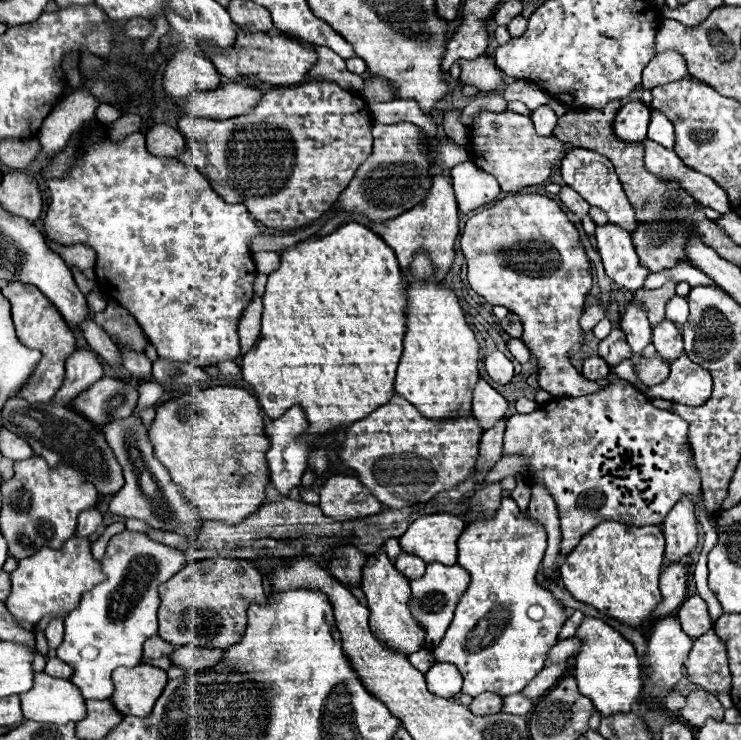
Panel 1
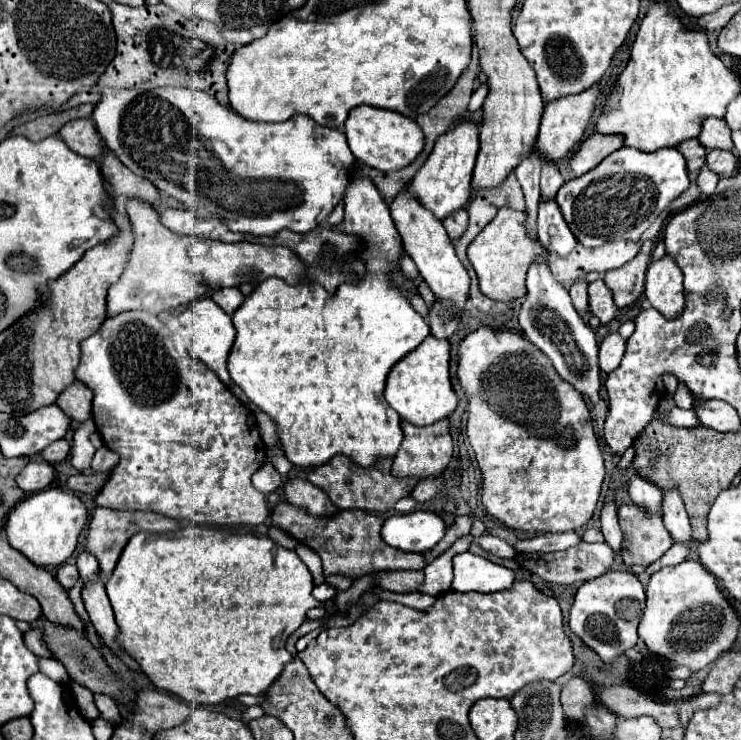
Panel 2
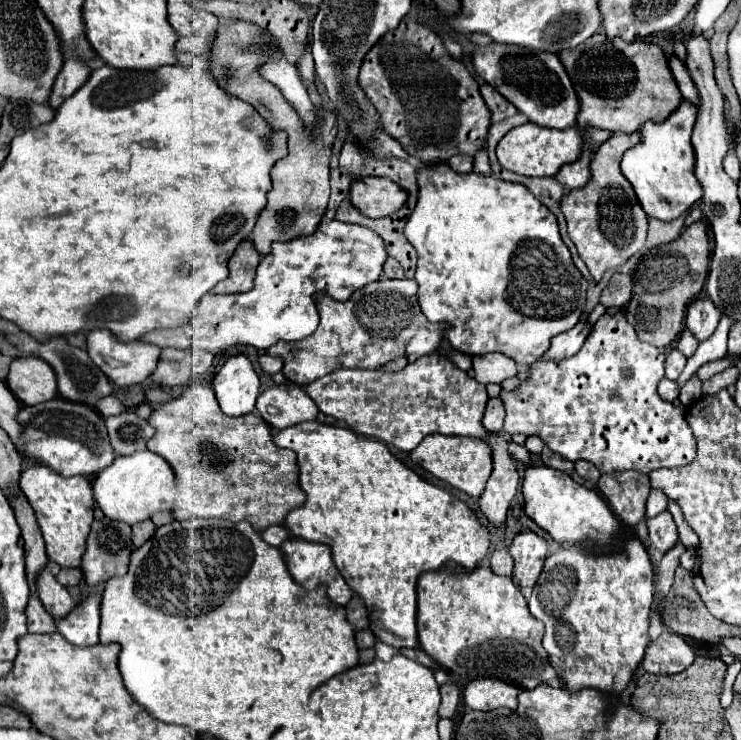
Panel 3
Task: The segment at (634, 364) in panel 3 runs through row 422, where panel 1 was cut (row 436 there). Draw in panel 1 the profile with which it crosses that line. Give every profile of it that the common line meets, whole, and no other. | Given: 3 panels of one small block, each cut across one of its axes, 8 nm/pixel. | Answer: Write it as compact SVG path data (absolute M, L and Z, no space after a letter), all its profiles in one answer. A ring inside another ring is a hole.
M622 380L610 382L602 392L584 398L558 398L546 402L544 408L538 408L532 414L512 414L506 422L504 454L524 454L528 458L528 470L524 476L530 486L542 482L556 500L562 556L574 550L586 530L592 530L596 522L616 520L626 526L662 524L674 504L684 496L692 500L698 518L702 476L688 444L688 422L674 412L654 408L642 392Z

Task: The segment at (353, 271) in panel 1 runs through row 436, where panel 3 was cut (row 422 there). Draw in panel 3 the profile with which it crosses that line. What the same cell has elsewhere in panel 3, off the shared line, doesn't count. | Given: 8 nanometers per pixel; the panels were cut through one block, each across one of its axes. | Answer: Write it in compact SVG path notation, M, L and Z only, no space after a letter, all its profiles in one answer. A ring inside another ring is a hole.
M316 420L290 426L274 436L274 442L282 448L290 448L298 456L298 482L306 492L306 502L294 508L286 516L286 526L294 536L324 542L334 552L334 564L362 600L368 610L370 630L384 644L402 648L420 648L416 632L416 580L422 572L440 570L446 562L454 562L458 568L470 572L490 548L490 534L472 514L472 510L452 496L412 472L400 460L392 456L386 444L356 436L350 428L328 426Z

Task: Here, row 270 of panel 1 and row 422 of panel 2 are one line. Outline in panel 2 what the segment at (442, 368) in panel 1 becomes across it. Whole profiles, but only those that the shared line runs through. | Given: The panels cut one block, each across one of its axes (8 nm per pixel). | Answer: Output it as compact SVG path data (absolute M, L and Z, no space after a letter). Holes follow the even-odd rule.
M434 336L426 338L418 350L412 350L390 370L384 396L386 402L400 414L400 418L410 424L428 426L442 418L448 418L458 406L458 396L452 390L450 382L450 342L438 340Z

